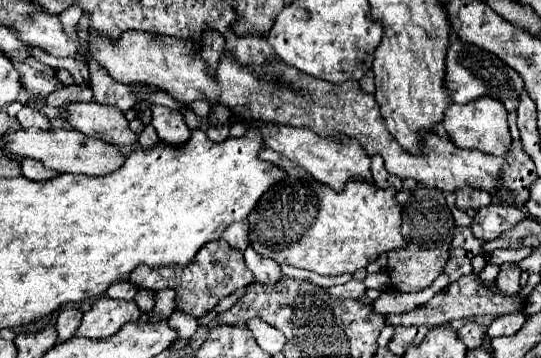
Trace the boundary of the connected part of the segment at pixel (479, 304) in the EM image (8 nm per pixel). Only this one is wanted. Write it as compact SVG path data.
M474 273L468 277L462 277L456 283L450 283L444 291L434 295L426 305L404 313L404 315L388 315L386 323L388 325L426 325L426 327L436 327L442 323L448 323L452 319L466 319L472 315L506 315L506 313L516 313L522 311L522 303L518 297L506 297L502 295L494 285L484 285Z

